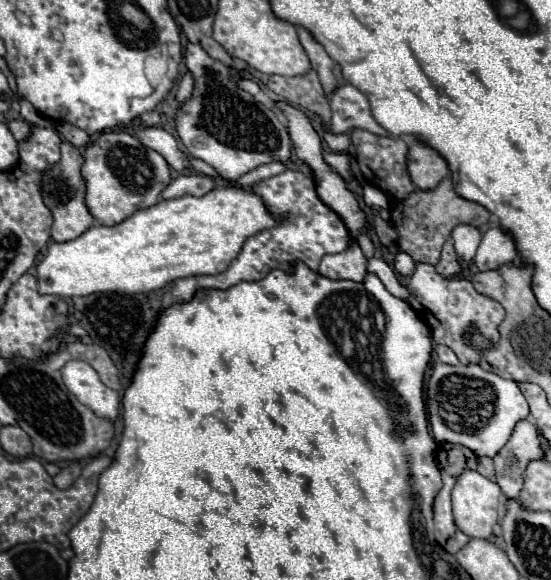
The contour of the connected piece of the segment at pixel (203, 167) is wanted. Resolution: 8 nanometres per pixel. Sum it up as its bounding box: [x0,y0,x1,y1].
[187,156,218,179]

